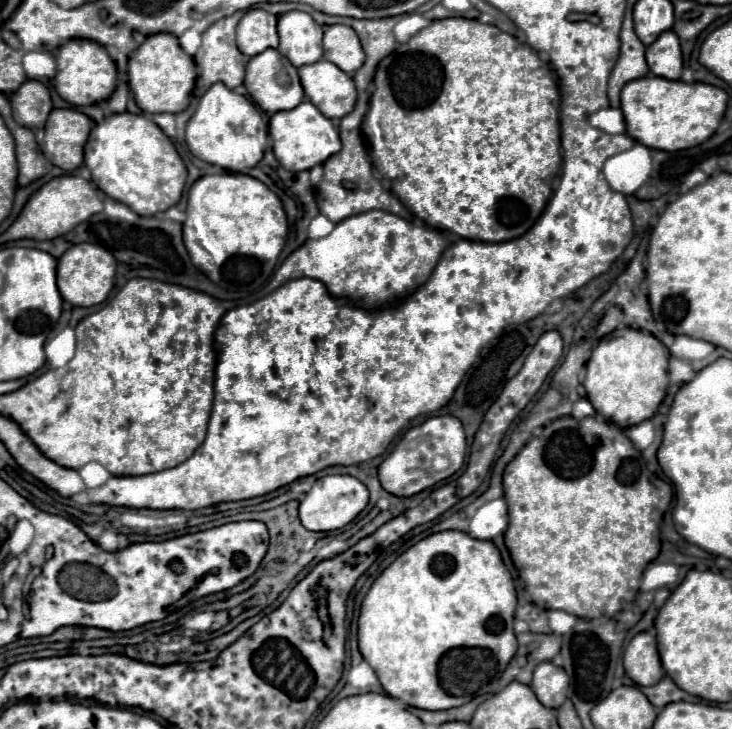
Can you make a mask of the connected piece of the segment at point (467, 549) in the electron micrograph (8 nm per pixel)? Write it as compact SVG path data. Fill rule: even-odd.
M446 530L446 532L436 532L426 536L424 540L416 542L412 548L408 548L402 556L398 556L370 586L368 594L362 600L360 608L360 618L358 618L358 646L364 656L364 660L374 668L382 688L386 690L388 696L402 700L408 706L414 708L424 708L424 710L448 710L462 706L470 702L472 698L478 696L478 692L490 684L492 680L500 678L512 656L516 654L516 636L514 636L514 610L516 610L516 590L510 572L506 570L500 552L496 546L488 540L476 540L468 536L466 532L458 530Z

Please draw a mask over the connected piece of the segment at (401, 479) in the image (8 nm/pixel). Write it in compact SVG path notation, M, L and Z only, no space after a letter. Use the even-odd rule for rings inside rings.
M456 416L428 418L426 422L410 428L402 436L402 440L380 464L378 478L386 492L394 496L414 496L458 472L464 466L464 456L466 456L466 434L462 422Z

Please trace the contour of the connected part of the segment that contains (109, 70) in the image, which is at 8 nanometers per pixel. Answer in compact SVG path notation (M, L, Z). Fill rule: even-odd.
M70 40L56 54L54 86L60 98L72 106L90 106L110 98L116 88L116 64L108 56L106 48L92 40Z

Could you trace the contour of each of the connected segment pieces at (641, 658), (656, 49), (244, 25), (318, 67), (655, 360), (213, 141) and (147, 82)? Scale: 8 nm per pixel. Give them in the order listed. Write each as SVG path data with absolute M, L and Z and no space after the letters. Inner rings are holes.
M654 628L640 632L632 638L632 642L624 650L624 668L626 668L626 674L638 686L658 684L658 680L662 680L664 668L658 656Z
M672 30L662 32L662 36L658 36L658 40L646 48L646 62L654 76L680 80L682 52L680 52L678 36L674 36Z
M260 8L248 10L238 22L236 44L246 56L256 56L266 48L278 48L276 16Z
M328 60L298 68L306 98L330 118L344 118L356 104L356 86L350 74Z
M624 328L602 338L594 348L584 378L586 396L598 414L614 420L622 428L630 428L656 414L668 388L668 350L650 334Z
M222 82L208 88L186 126L186 144L190 152L230 172L248 172L264 156L268 147L268 126L262 122L260 111L246 96L236 94Z
M170 34L148 36L144 44L130 56L128 84L136 98L136 104L146 114L186 110L194 82L196 82L194 60L186 52L182 52L176 36L170 36Z

